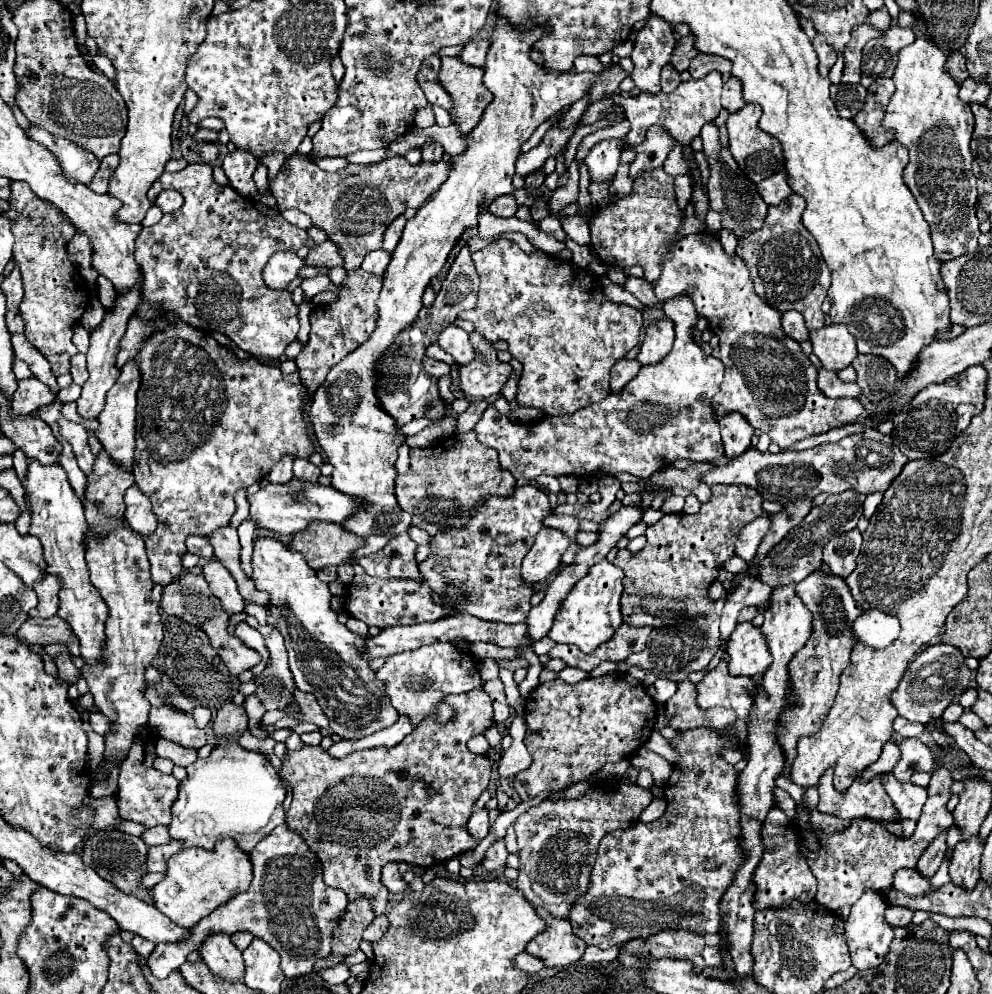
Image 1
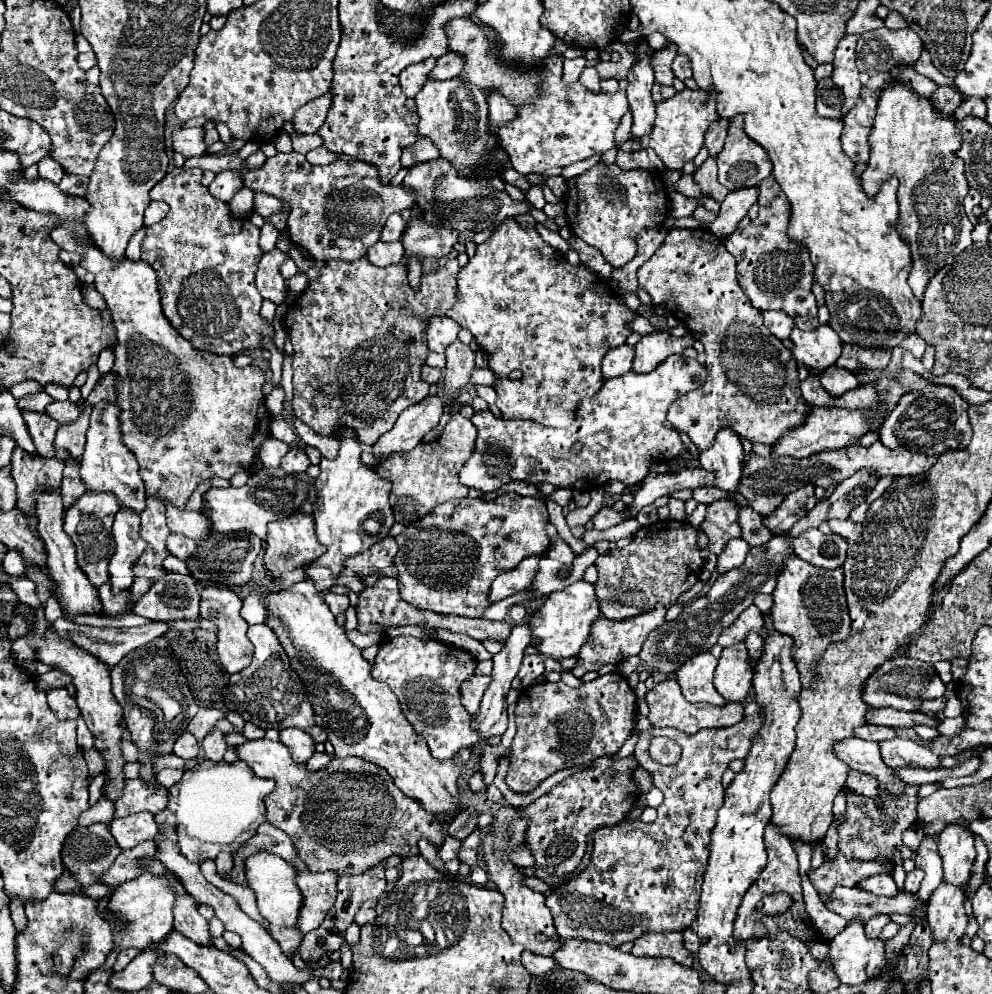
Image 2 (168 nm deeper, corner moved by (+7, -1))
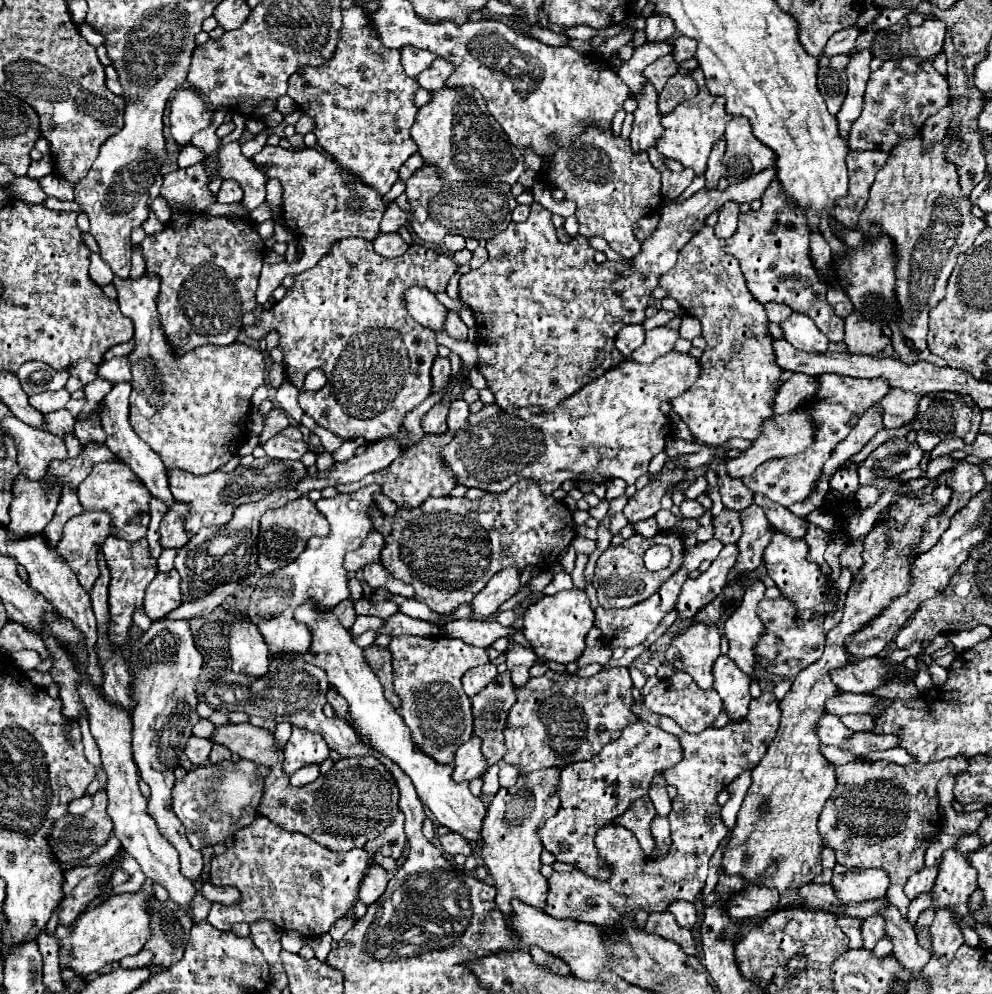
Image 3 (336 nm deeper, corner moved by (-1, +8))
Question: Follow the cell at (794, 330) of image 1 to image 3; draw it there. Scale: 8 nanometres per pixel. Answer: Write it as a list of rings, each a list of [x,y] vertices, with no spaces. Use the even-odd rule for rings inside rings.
[[[769,302],[769,304],[765,304],[765,310],[767,310],[769,322],[775,322],[775,324],[779,324],[785,316],[789,316],[789,312],[793,312],[787,304],[779,304],[779,302]]]

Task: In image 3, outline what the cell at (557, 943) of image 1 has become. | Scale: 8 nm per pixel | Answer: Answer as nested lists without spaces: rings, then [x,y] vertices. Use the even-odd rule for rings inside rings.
[[[541,768],[537,772],[519,776],[515,786],[499,788],[499,792],[495,794],[495,798],[487,808],[487,818],[483,822],[481,858],[489,868],[489,874],[493,876],[497,888],[495,902],[505,916],[513,914],[511,908],[513,898],[531,904],[535,908],[541,908],[541,904],[545,904],[547,880],[539,872],[541,866],[539,854],[543,852],[543,846],[537,838],[537,828],[543,820],[555,816],[559,810],[559,794],[557,794],[559,774],[561,768]]]

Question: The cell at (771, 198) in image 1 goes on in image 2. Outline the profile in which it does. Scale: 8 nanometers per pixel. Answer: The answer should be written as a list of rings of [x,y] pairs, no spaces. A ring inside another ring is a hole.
[[[749,187],[749,189],[737,189],[731,191],[723,203],[721,203],[721,213],[719,217],[709,225],[709,229],[717,237],[727,237],[729,233],[735,231],[735,225],[747,215],[751,205],[757,203],[759,199],[759,187]]]

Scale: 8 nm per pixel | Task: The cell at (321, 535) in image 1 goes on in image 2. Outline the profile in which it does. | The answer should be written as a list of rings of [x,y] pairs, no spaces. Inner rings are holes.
[[[297,513],[293,517],[285,517],[285,521],[269,523],[269,537],[265,541],[267,541],[265,567],[275,577],[285,571],[293,571],[297,567],[311,565],[315,559],[319,559],[325,553],[325,545],[321,545],[315,537],[315,519],[311,515]]]

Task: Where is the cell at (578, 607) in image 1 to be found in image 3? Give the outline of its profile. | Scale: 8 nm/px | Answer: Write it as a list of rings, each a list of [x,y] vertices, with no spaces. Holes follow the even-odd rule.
[[[563,590],[555,596],[543,596],[525,612],[525,626],[523,636],[527,638],[531,650],[537,654],[537,658],[545,662],[559,662],[559,664],[571,664],[577,662],[577,658],[585,650],[585,636],[591,630],[595,620],[595,614],[589,606],[589,598],[583,590]]]

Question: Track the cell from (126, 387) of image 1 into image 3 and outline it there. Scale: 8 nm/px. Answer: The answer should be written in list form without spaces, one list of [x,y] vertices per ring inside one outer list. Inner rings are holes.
[[[115,460],[115,462],[101,462],[95,464],[93,472],[81,482],[77,490],[79,502],[83,510],[101,510],[111,516],[111,536],[127,540],[127,542],[137,542],[147,536],[147,526],[149,526],[149,490],[137,476],[129,470],[127,464]]]

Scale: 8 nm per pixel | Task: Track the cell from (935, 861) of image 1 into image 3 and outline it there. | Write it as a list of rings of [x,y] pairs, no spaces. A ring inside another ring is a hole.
[[[923,868],[921,872],[909,876],[907,884],[905,884],[905,894],[909,900],[915,900],[917,896],[929,892],[935,884],[937,878],[937,868]]]

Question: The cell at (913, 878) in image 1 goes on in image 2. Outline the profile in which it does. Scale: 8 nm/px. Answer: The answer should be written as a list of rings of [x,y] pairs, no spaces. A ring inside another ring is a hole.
[[[873,875],[869,877],[867,881],[861,881],[859,885],[861,889],[867,889],[871,893],[879,893],[879,895],[887,895],[887,897],[893,897],[899,893],[899,887],[897,883],[893,881],[891,875]]]

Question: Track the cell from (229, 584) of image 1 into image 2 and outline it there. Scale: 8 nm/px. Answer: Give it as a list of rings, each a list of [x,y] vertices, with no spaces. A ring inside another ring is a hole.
[[[205,585],[201,589],[201,617],[211,619],[219,627],[217,653],[219,653],[219,661],[223,663],[227,673],[243,671],[245,667],[249,667],[249,663],[253,659],[253,643],[245,635],[249,625],[239,615],[239,609],[241,609],[241,597],[233,589],[219,587],[219,585]]]

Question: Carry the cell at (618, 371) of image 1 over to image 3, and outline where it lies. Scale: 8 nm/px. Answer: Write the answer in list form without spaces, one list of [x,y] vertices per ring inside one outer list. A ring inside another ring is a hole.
[[[629,324],[625,328],[621,328],[621,332],[617,334],[617,350],[621,350],[623,356],[631,356],[633,350],[637,350],[645,340],[645,330],[641,324]]]

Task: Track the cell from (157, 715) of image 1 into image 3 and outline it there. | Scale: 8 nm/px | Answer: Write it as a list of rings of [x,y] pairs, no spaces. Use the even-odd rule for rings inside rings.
[[[191,736],[189,744],[185,746],[185,754],[187,754],[187,758],[191,760],[193,766],[205,766],[205,762],[209,758],[209,752],[211,752],[211,746],[213,744],[207,738]]]

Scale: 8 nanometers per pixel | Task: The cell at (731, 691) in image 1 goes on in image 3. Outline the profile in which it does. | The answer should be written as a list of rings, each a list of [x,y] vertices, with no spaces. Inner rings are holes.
[[[691,622],[671,640],[665,658],[677,670],[687,672],[699,688],[707,690],[713,686],[713,660],[721,654],[719,642],[721,634],[715,624]]]

